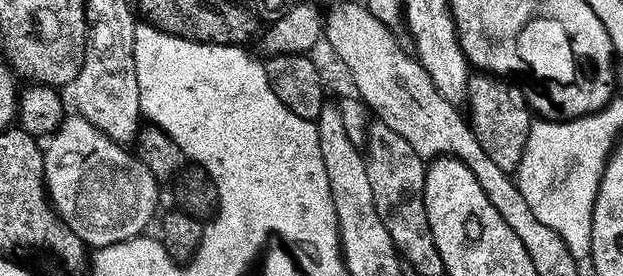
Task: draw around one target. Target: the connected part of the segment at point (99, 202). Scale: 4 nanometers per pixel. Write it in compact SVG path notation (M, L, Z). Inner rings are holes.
M74 113L66 116L48 145L43 173L50 204L87 248L106 249L147 231L159 205L161 183L137 156ZM113 165L123 165L131 181L91 181L91 177L109 177L101 171Z

